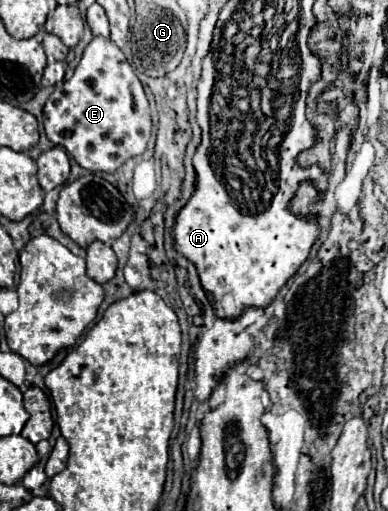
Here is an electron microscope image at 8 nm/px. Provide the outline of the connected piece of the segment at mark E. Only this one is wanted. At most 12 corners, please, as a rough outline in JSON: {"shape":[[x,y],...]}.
{"shape":[[102,36],[44,104],[90,172],[146,150],[146,92]]}

